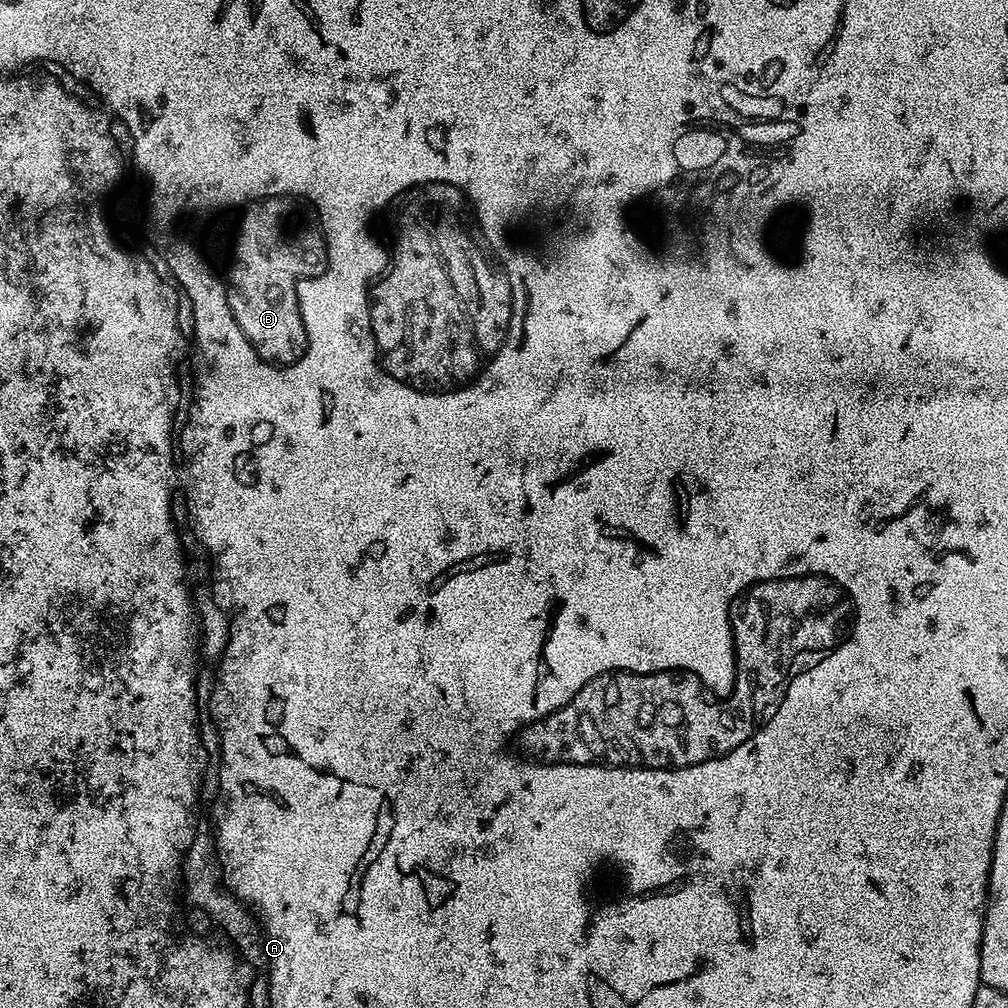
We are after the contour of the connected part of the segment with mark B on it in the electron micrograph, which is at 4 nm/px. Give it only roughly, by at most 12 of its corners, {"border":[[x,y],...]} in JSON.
{"border":[[236,288],[234,318],[265,364],[304,357],[293,288]]}

